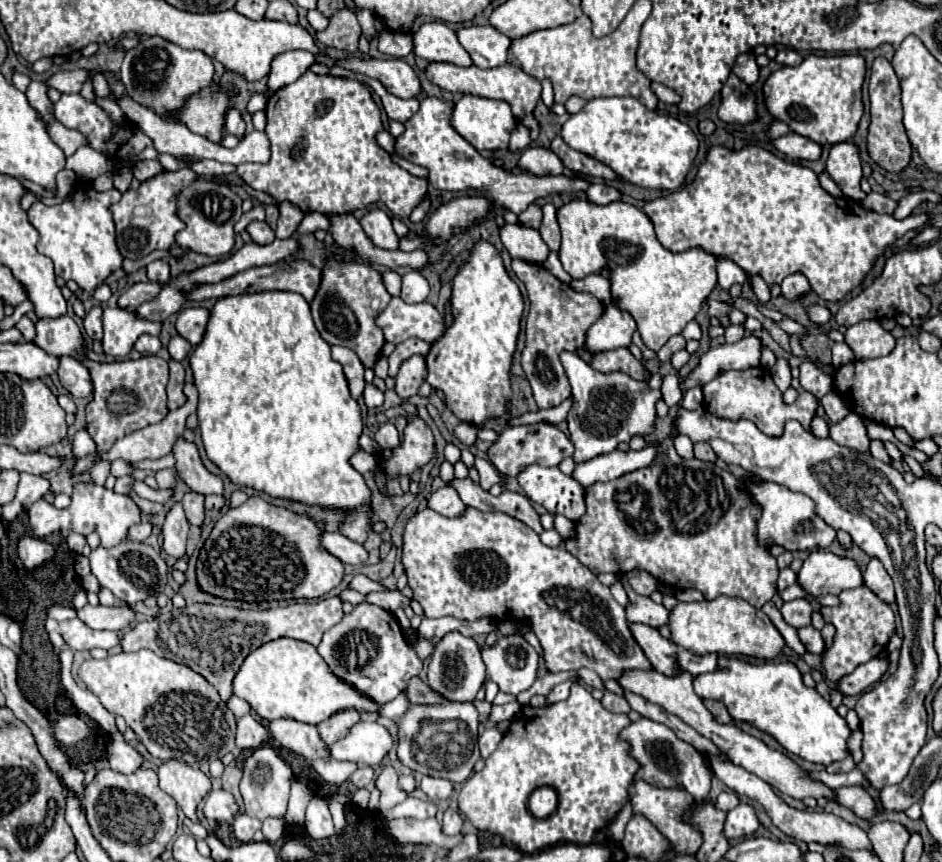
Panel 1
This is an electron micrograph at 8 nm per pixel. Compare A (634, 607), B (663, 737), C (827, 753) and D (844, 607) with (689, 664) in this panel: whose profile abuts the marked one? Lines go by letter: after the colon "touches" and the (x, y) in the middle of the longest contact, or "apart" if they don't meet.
A: apart
B: apart
C: touches (711, 671)
D: apart

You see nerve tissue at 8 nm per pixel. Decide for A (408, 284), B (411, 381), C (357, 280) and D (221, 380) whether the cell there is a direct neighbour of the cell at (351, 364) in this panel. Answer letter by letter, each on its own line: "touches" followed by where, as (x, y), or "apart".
A: apart
B: apart
C: touches (353, 351)
D: touches (343, 373)

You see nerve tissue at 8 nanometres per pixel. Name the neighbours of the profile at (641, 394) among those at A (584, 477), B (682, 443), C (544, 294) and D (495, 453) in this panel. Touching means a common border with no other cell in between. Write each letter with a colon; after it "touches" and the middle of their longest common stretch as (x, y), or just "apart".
A: touches (595, 456)
B: apart
C: touches (565, 370)
D: touches (572, 444)

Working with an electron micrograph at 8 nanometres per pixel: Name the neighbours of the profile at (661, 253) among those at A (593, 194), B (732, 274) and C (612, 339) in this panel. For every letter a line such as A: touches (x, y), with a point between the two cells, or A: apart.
A: touches (601, 204)
B: touches (716, 271)
C: touches (627, 313)

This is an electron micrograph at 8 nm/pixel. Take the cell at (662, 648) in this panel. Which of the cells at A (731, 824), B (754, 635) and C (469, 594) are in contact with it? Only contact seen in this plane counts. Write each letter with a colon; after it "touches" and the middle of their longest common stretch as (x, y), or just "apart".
A: apart
B: touches (674, 643)
C: touches (640, 646)

